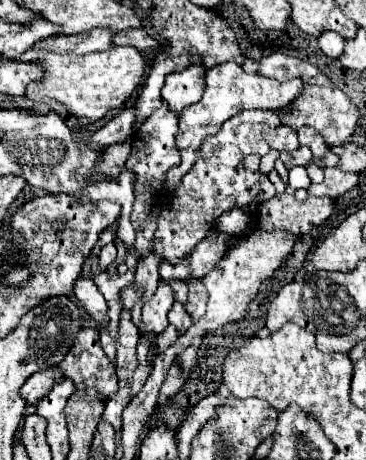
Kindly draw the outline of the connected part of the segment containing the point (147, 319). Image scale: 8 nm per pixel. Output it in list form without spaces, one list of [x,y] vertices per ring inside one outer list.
[[[160,284],[156,294],[144,304],[142,308],[142,330],[150,330],[154,334],[160,334],[168,326],[168,310],[174,302],[174,292],[170,286]]]

